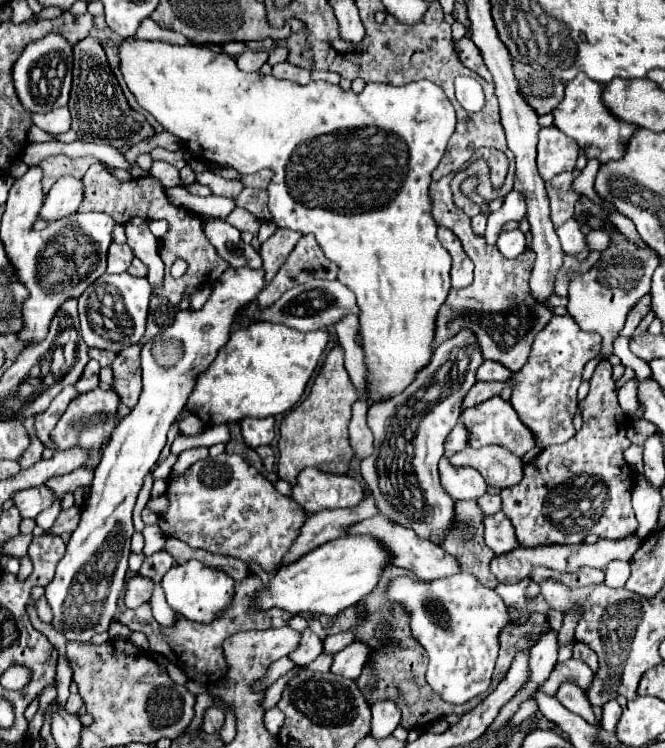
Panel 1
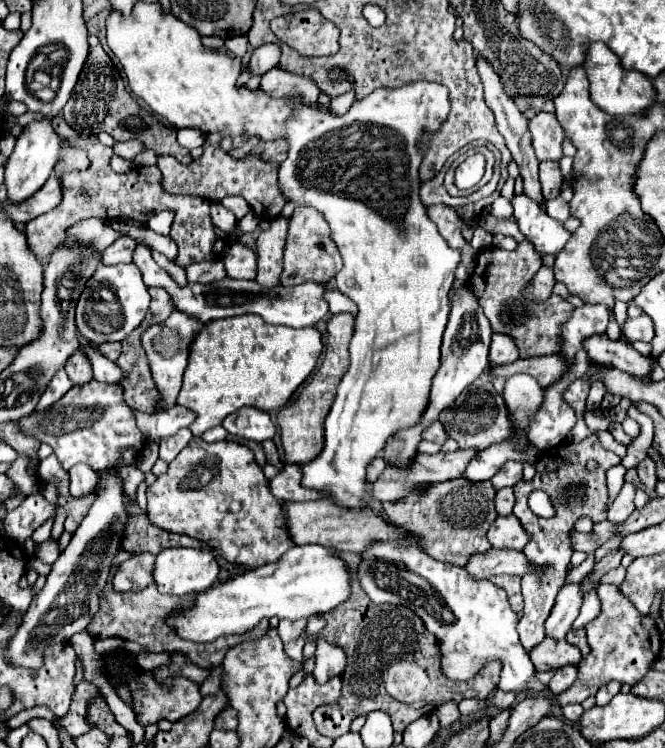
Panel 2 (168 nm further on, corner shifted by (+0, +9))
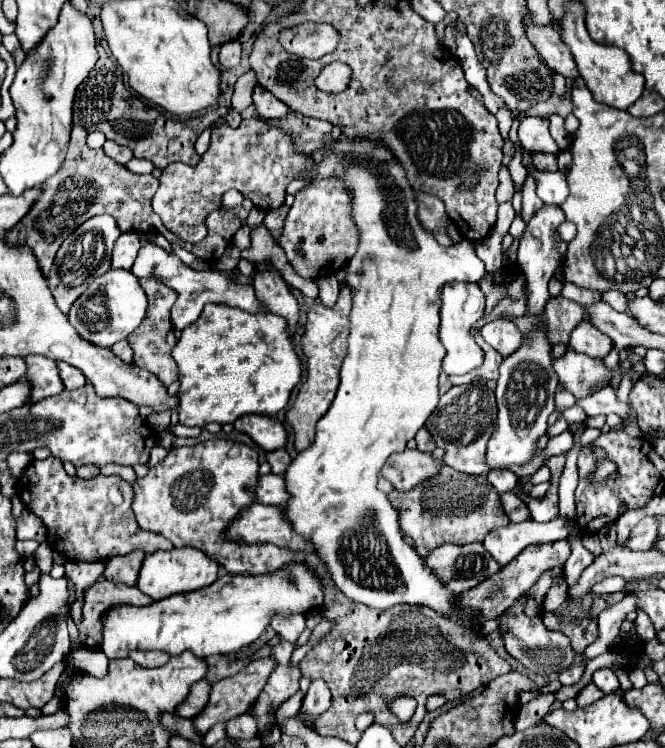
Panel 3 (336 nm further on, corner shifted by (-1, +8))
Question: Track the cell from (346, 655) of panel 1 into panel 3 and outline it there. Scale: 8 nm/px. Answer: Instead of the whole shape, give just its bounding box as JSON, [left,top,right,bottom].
[297,679,331,729]

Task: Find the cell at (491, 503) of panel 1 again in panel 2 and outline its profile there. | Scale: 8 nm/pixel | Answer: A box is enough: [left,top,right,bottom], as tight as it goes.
[494,488,514,516]

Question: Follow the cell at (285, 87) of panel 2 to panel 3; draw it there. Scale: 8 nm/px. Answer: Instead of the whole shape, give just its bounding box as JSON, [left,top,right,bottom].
[253,87,289,119]

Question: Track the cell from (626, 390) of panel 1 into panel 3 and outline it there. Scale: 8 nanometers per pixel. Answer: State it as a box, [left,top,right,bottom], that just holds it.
[591,461,615,481]

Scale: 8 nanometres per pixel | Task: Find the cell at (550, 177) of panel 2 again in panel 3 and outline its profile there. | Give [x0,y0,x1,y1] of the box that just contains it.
[533,151,557,171]

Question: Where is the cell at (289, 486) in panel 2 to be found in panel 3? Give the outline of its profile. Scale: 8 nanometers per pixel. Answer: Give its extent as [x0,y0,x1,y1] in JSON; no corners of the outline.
[255,475,289,505]

